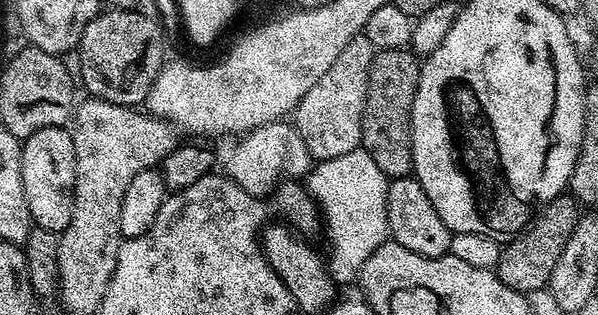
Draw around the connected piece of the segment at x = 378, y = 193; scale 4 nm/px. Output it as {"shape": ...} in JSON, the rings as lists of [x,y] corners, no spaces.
{"shape":[[[363,149],[320,160],[308,172],[308,179],[307,190],[319,208],[323,231],[325,227],[329,247],[333,250],[329,257],[327,255],[329,275],[337,285],[349,283],[352,279],[354,282],[367,257],[389,239],[387,193],[391,180]]]}

